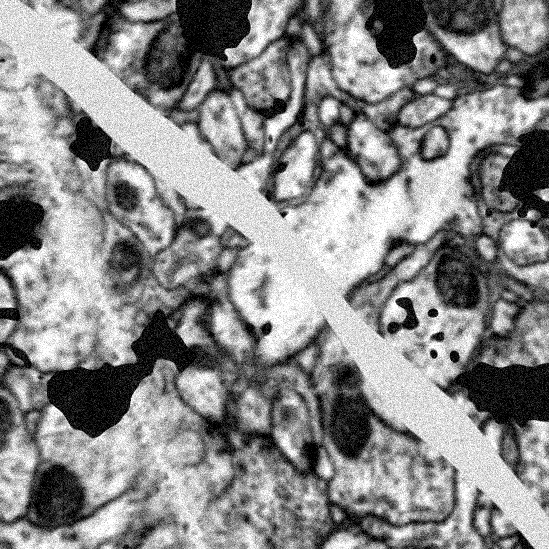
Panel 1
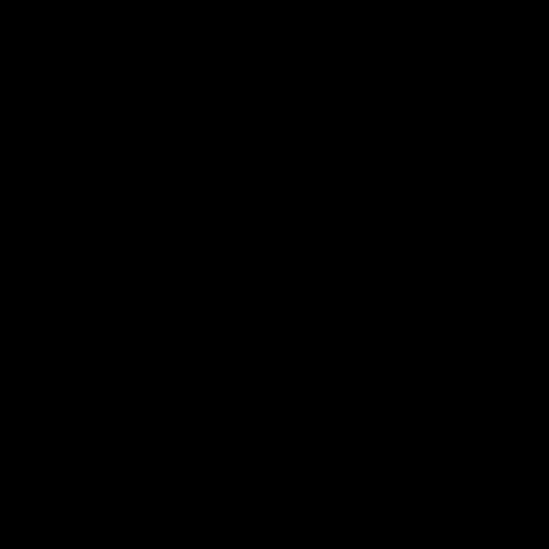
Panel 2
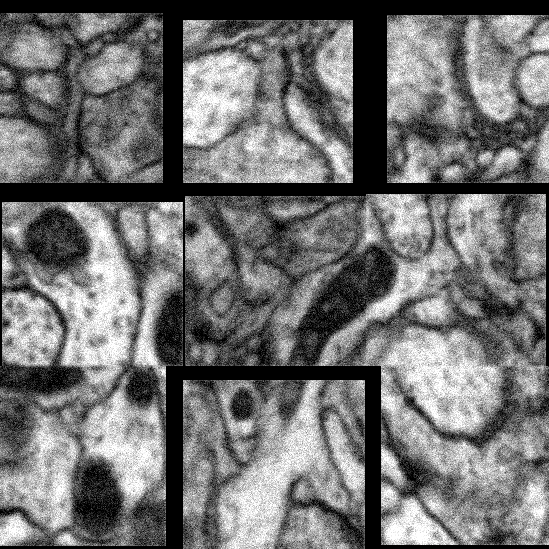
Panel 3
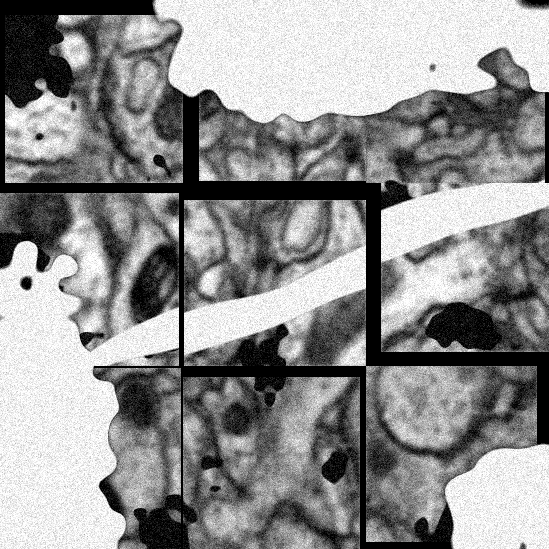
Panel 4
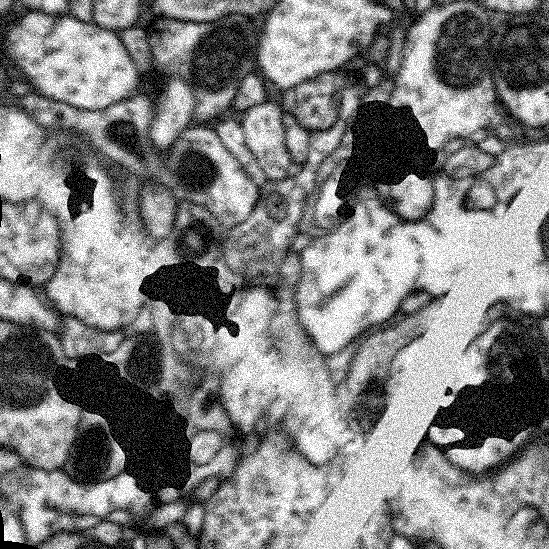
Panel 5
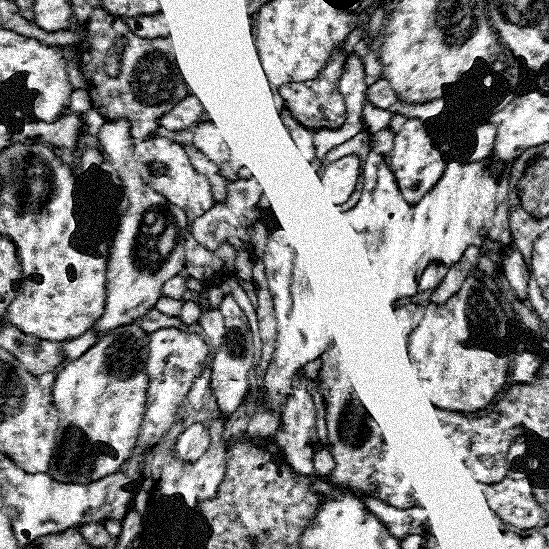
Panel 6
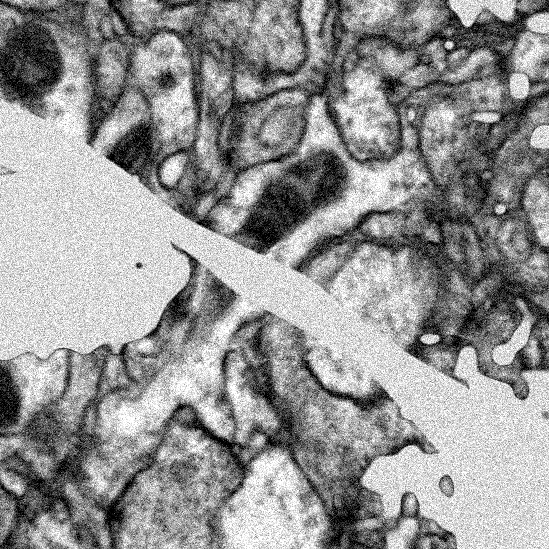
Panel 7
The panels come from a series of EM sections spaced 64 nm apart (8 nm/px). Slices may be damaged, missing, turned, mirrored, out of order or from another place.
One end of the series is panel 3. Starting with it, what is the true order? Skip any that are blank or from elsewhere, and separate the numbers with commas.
3, 7, 4, 6, 1, 5

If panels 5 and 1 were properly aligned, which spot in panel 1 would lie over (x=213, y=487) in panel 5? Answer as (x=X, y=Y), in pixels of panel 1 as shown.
(x=212, y=484)

